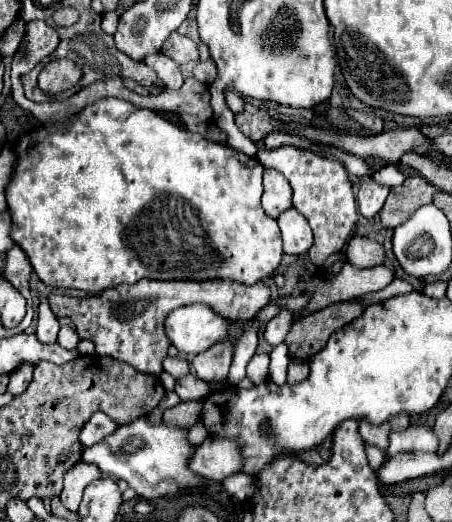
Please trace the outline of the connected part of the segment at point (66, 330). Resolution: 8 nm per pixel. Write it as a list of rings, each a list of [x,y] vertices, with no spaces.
[[[63,326],[61,330],[59,330],[59,340],[57,340],[63,348],[67,348],[67,350],[73,350],[73,348],[77,348],[77,344],[81,342],[81,336],[73,330],[73,328],[69,328],[69,326]]]

